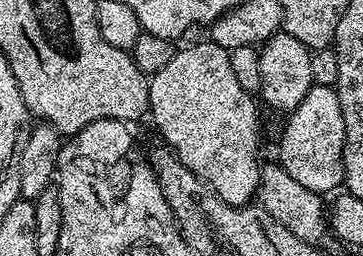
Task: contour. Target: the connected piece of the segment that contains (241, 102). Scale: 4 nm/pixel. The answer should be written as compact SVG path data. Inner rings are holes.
M211 40L185 46L182 50L180 47L169 63L149 78L148 113L153 114L153 122L161 133L160 141L176 154L178 162L204 180L227 204L247 206L256 199L263 165L262 159L257 159L258 103L236 80L229 56L230 51Z

